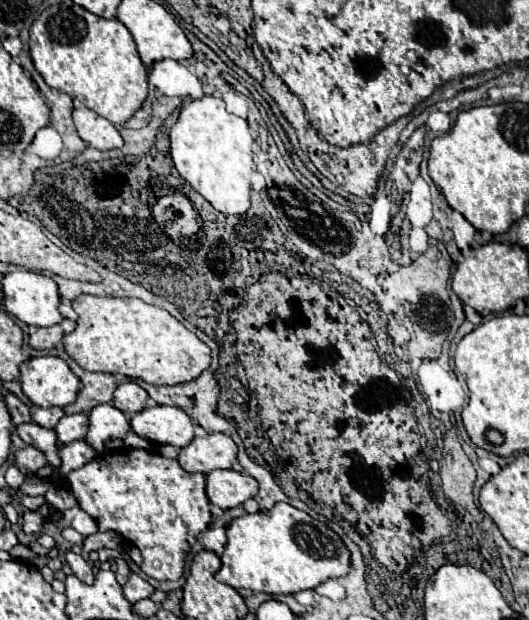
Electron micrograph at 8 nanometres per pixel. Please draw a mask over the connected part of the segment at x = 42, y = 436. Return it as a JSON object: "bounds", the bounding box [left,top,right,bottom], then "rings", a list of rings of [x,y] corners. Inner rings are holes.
{"bounds":[16,423,62,469],"rings":[[[24,423],[16,427],[16,433],[20,435],[20,439],[32,447],[36,447],[38,451],[42,451],[46,455],[46,463],[54,469],[58,469],[58,463],[62,463],[58,459],[58,439],[56,433],[52,429],[44,429],[36,423]]]}

